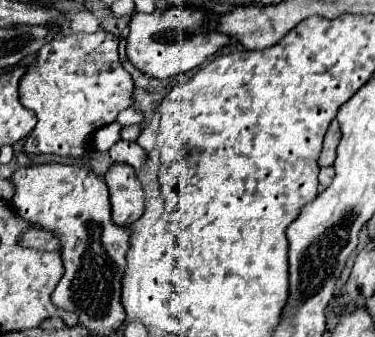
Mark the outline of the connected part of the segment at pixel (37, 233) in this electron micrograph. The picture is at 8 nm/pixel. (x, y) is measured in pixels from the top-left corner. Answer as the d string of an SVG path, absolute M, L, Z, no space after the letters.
M30 230L22 236L22 246L38 248L38 250L60 250L60 240L54 232L46 230Z

